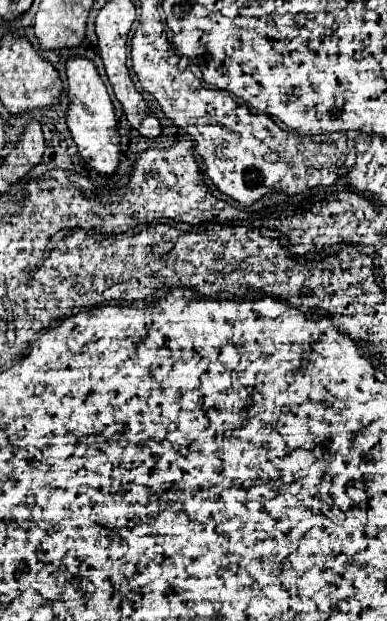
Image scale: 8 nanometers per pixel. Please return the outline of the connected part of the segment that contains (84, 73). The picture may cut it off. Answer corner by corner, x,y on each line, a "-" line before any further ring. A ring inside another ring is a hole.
73,57
67,61
67,127
73,135
73,141
79,149
83,161
101,175
113,175
119,163
119,133
117,133
117,119
113,111
111,97
95,63
87,57

